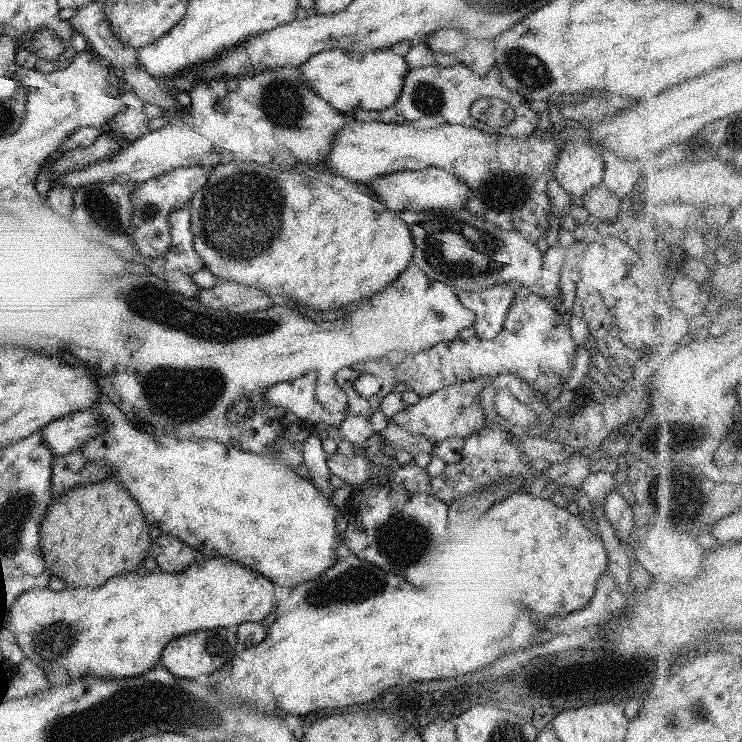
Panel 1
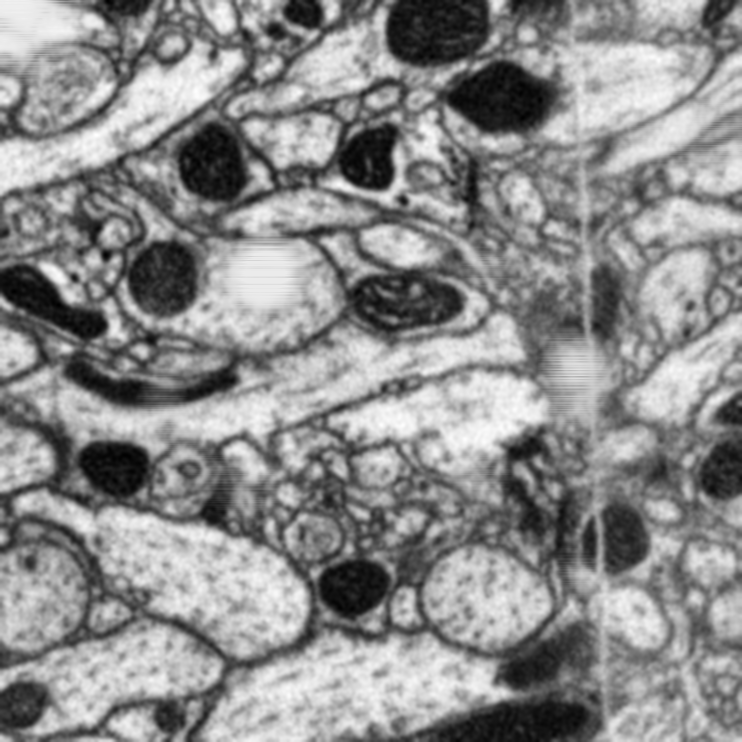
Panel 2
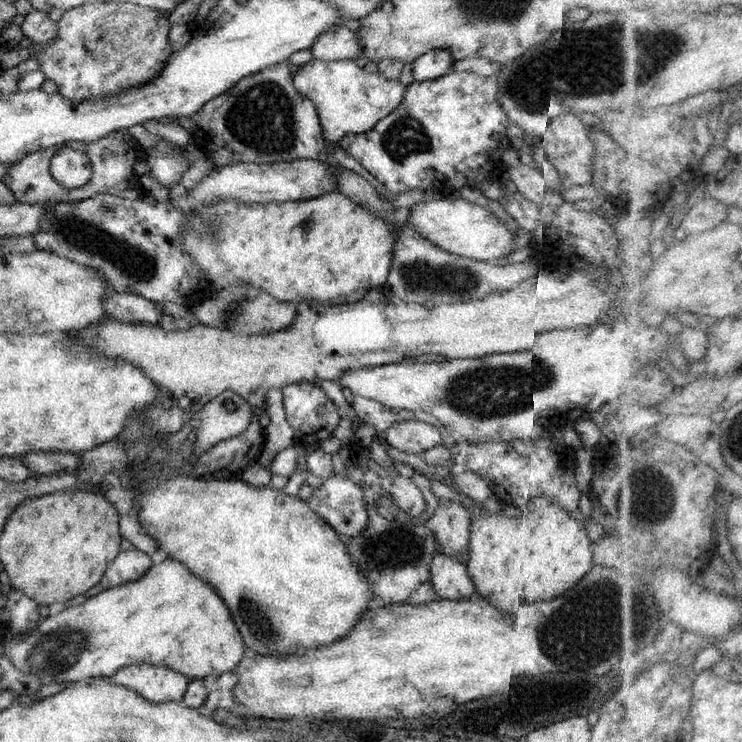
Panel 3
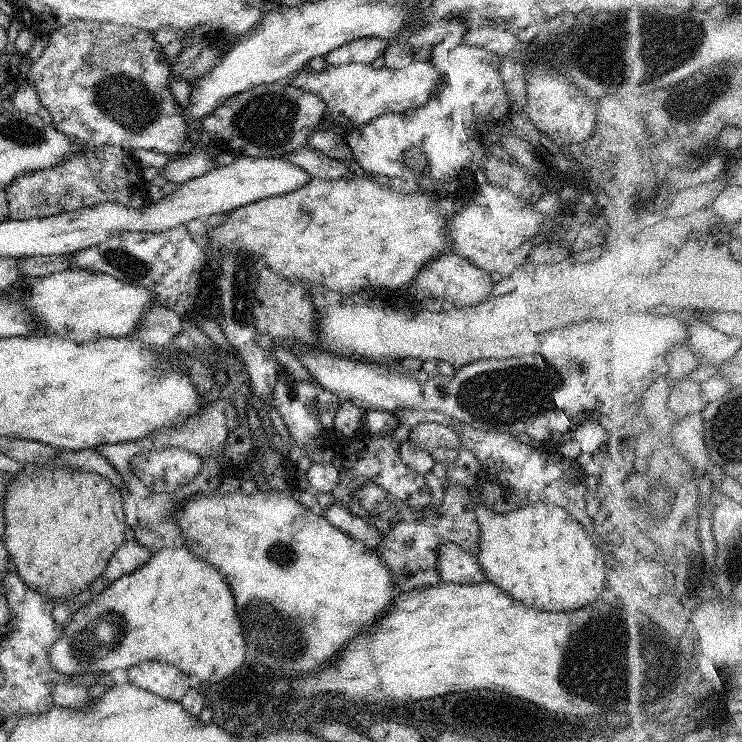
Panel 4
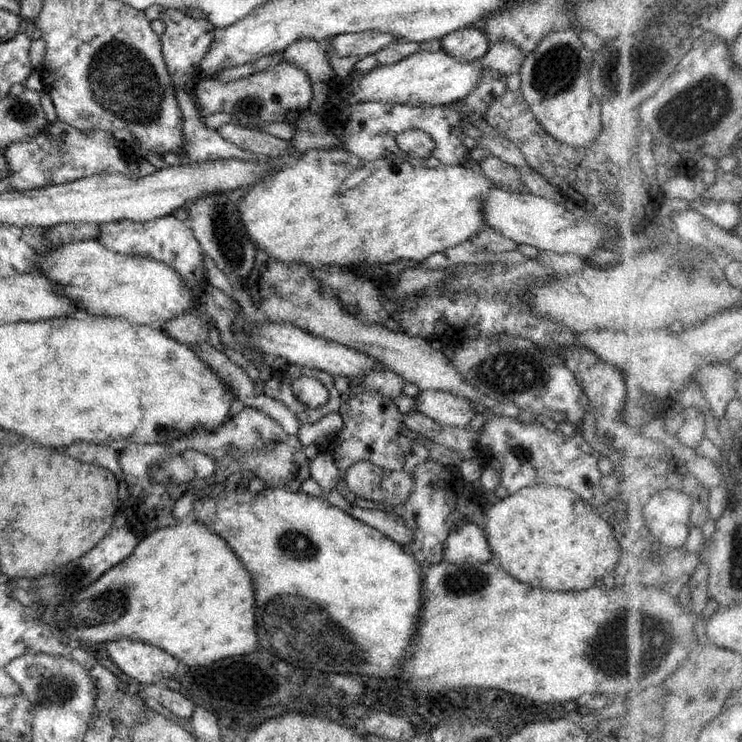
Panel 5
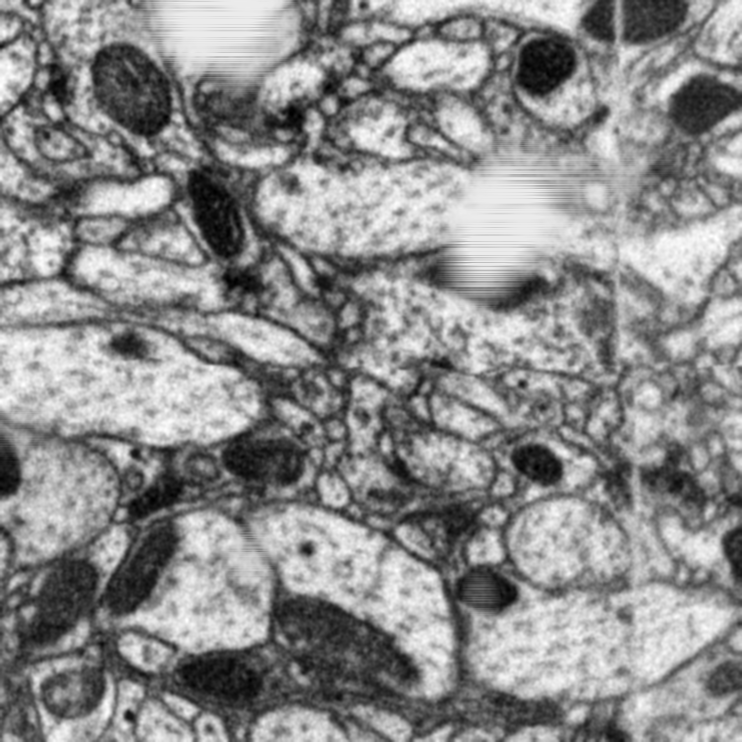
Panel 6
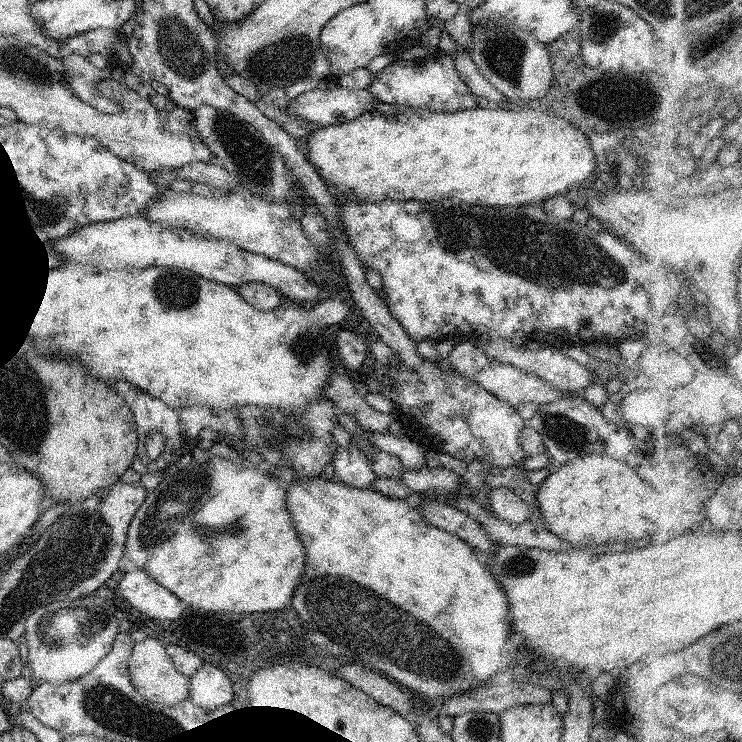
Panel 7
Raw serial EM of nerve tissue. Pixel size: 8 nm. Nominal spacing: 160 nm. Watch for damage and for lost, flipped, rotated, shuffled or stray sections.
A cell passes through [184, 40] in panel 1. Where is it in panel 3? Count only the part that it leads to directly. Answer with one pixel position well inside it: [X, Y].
[237, 41]

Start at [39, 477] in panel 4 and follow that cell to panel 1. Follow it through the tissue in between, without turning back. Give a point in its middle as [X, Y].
[96, 532]

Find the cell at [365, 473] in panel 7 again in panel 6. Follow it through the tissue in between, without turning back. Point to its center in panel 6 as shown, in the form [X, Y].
[334, 492]

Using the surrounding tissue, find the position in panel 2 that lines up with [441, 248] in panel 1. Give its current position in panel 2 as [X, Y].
[363, 303]

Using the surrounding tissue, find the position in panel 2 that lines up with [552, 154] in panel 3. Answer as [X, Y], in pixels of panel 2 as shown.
[510, 190]

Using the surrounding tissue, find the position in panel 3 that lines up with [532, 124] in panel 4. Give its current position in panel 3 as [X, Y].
[530, 149]

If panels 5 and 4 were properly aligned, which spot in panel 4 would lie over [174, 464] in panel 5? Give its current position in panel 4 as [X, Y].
[173, 470]

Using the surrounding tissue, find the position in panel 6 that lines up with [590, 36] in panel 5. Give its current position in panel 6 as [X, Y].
[583, 31]

